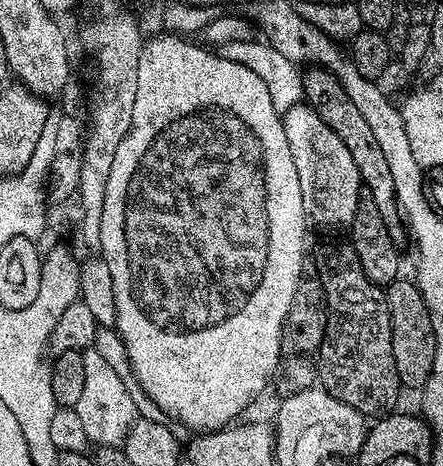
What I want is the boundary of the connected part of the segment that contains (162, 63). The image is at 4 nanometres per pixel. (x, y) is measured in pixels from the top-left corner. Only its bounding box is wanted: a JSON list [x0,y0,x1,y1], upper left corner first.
[100,34,308,434]

